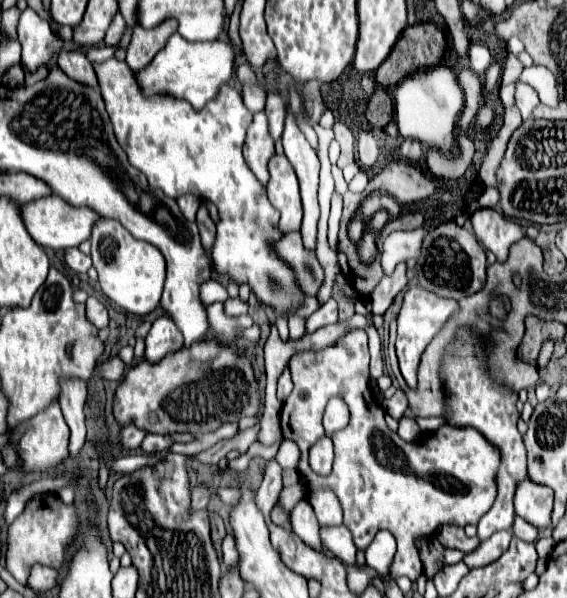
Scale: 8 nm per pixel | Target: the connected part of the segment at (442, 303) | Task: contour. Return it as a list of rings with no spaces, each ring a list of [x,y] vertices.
[[[421,286],[409,288],[405,292],[405,300],[403,300],[401,312],[397,316],[397,358],[399,358],[401,374],[411,388],[415,388],[415,384],[417,384],[417,366],[419,366],[425,346],[439,332],[439,328],[445,324],[445,320],[451,316],[451,312],[455,312],[455,308],[457,308],[455,300],[439,298],[437,294],[427,292]]]

